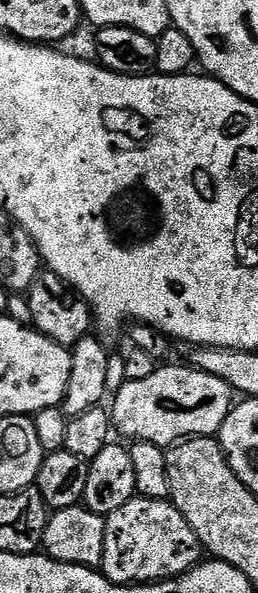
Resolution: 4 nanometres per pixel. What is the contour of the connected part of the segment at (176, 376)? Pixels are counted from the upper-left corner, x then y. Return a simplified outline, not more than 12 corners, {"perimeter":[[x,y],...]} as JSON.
{"perimeter":[[159,365],[112,394],[112,426],[169,448],[214,436],[236,398],[216,376]]}

